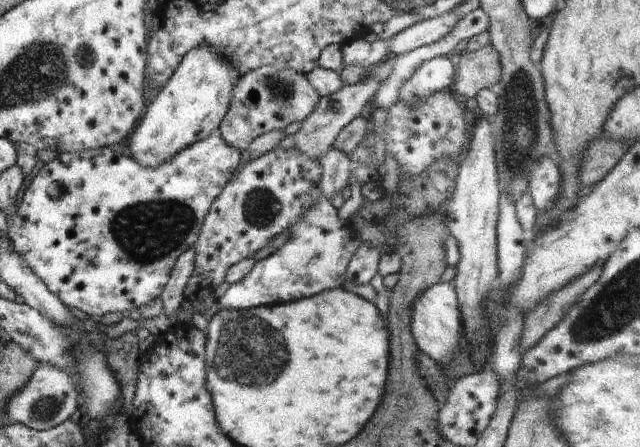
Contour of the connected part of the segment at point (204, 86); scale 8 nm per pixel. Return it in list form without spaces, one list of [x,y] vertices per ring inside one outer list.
[[[199,46],[187,52],[135,126],[128,146],[132,158],[140,166],[156,169],[164,162],[170,162],[182,149],[217,132],[228,112],[238,76],[236,67],[208,46]]]

